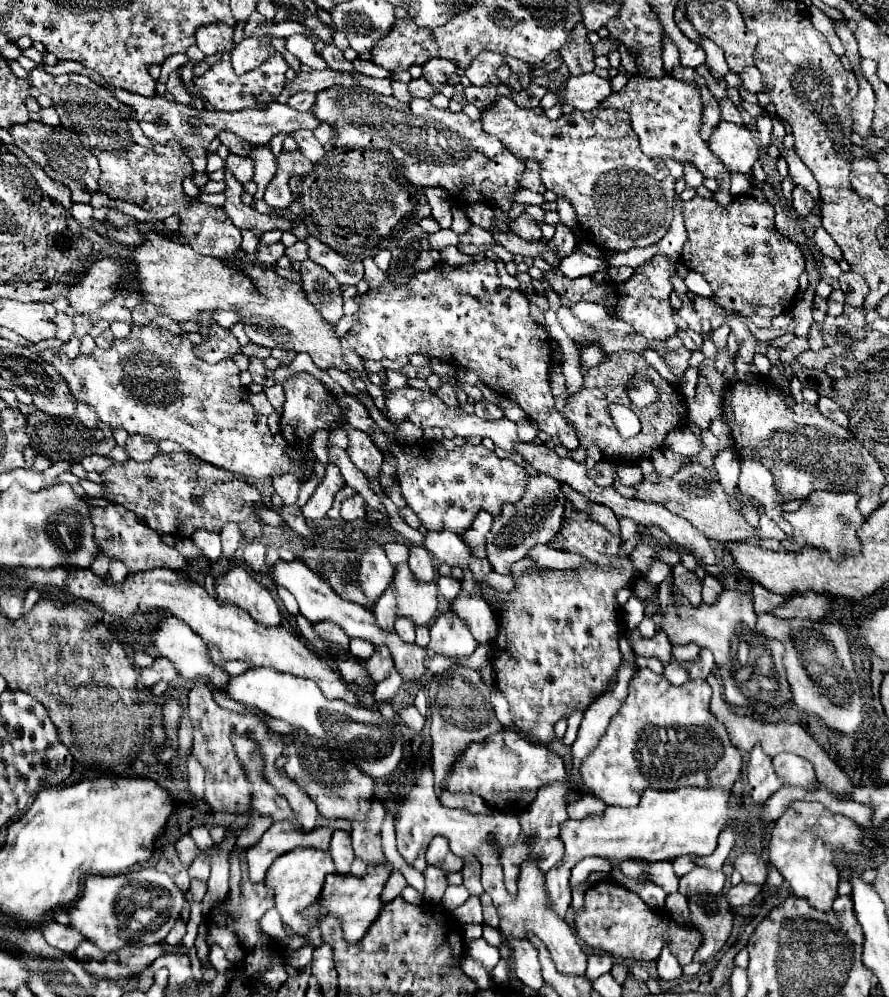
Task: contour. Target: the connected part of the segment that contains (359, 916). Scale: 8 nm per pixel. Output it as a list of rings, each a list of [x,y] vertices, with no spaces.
[[[370,865],[366,875],[362,875],[362,877],[356,877],[352,873],[346,873],[346,875],[332,873],[326,877],[320,905],[312,905],[310,909],[304,911],[304,915],[316,915],[320,909],[324,909],[324,911],[340,917],[342,927],[344,927],[344,939],[348,943],[356,943],[368,931],[368,925],[372,925],[372,921],[376,921],[376,917],[380,917],[380,909],[384,907],[380,897],[382,897],[382,889],[384,889],[390,873],[392,873],[392,869],[386,865]]]

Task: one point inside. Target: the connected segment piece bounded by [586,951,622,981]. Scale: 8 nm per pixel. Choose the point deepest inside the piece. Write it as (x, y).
(599, 963)

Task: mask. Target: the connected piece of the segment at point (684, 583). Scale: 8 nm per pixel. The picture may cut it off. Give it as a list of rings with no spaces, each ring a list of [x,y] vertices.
[[[676,565],[672,569],[672,575],[674,575],[674,587],[676,587],[676,591],[680,595],[684,595],[692,605],[700,605],[702,603],[702,597],[700,597],[702,581],[692,571],[688,571],[682,565]]]

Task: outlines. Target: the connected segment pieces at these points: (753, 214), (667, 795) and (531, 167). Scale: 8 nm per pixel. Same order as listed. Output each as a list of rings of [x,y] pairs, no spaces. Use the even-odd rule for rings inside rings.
[[[698,195],[684,203],[688,241],[682,249],[680,261],[688,269],[698,271],[710,283],[714,291],[712,301],[716,301],[726,311],[736,311],[748,317],[756,327],[770,327],[774,317],[790,311],[796,305],[798,277],[806,265],[802,251],[796,245],[778,241],[774,215],[776,211],[768,201],[756,201],[752,195],[736,195],[728,207],[720,207],[714,199],[704,199]]]
[[[680,787],[676,791],[656,791],[646,789],[642,793],[640,805],[636,807],[606,807],[604,817],[588,817],[584,821],[566,821],[562,825],[562,841],[566,847],[563,862],[557,868],[559,876],[545,876],[548,905],[566,915],[572,892],[569,877],[572,867],[584,857],[598,855],[608,857],[614,863],[622,863],[628,857],[644,857],[646,861],[666,861],[678,855],[712,855],[718,845],[718,835],[728,827],[750,825],[750,817],[742,805],[742,795],[732,801],[732,789],[698,789]]]
[[[528,161],[528,163],[526,163],[526,173],[520,177],[518,183],[520,183],[522,187],[530,189],[530,191],[538,191],[538,193],[544,193],[544,191],[546,191],[546,187],[544,187],[542,181],[540,181],[538,163],[534,163],[534,161]]]

